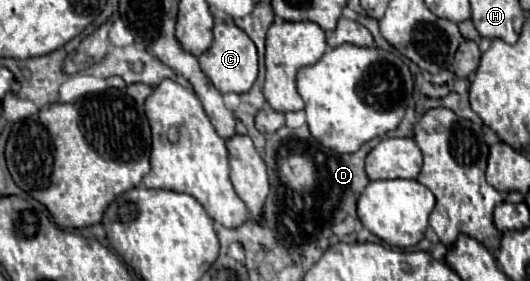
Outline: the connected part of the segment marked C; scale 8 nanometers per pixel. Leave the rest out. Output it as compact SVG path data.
M217 22L213 28L213 34L215 34L213 46L199 56L201 70L221 94L247 92L257 78L257 48L253 40L233 22Z

